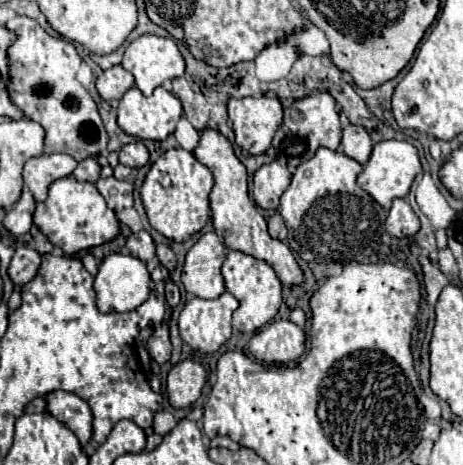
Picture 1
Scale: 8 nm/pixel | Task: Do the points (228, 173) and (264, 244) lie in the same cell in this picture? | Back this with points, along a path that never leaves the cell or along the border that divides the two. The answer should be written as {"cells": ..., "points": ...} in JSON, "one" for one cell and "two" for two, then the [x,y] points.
{"cells":"one","points":[[230,191],[243,216],[256,227],[262,244]]}

